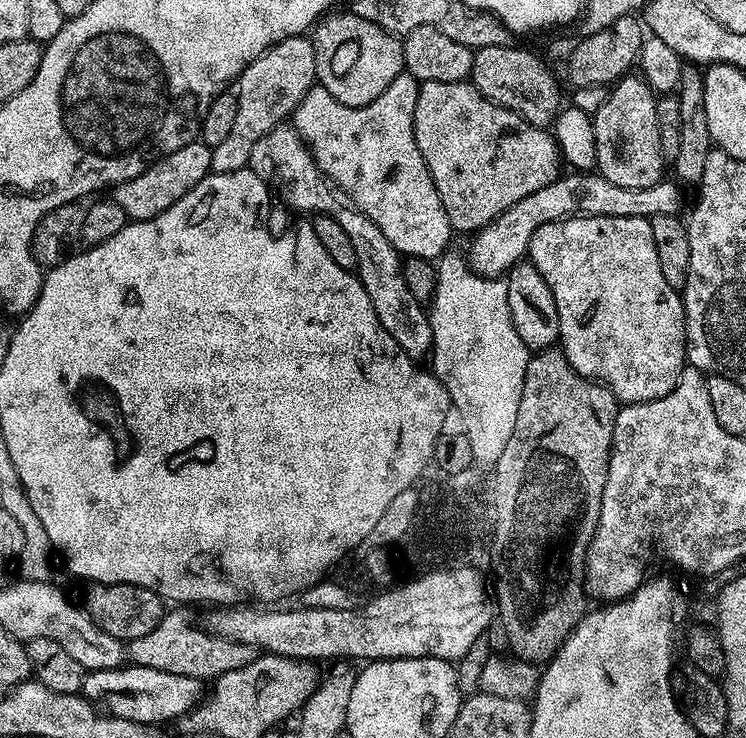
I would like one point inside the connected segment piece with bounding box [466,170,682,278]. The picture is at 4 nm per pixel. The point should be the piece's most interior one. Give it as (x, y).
(494, 250)

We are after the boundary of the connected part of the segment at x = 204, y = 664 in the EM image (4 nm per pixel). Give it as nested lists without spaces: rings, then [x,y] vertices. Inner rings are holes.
[[[165,611],[162,622],[158,622],[158,626],[150,630],[150,634],[131,641],[126,648],[131,663],[154,670],[166,670],[166,674],[186,674],[190,678],[198,678],[201,682],[211,682],[230,670],[246,667],[251,660],[256,659],[257,649],[221,636],[213,636],[211,631],[192,624],[191,618],[184,612],[187,611]]]

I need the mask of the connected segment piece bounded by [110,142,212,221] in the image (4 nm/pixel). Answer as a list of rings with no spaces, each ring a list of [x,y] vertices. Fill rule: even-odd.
[[[193,142],[155,160],[146,171],[138,174],[138,178],[117,184],[111,189],[110,196],[118,202],[118,206],[122,206],[122,210],[126,210],[129,221],[149,220],[162,214],[162,210],[174,206],[178,198],[194,190],[194,186],[198,186],[198,182],[202,182],[202,178],[206,178],[211,172],[212,149],[203,142]]]

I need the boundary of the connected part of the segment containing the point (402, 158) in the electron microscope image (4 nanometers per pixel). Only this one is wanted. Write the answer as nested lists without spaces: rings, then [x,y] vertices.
[[[402,71],[374,102],[366,106],[346,106],[336,101],[330,90],[313,86],[302,98],[296,111],[290,117],[291,127],[304,140],[304,145],[311,150],[316,165],[326,173],[332,181],[347,195],[352,197],[356,208],[386,234],[390,246],[394,246],[401,257],[422,258],[435,261],[449,251],[448,243],[454,239],[450,226],[450,218],[446,218],[446,210],[442,210],[442,198],[438,198],[438,190],[430,178],[430,170],[418,150],[418,142],[414,138],[414,102],[418,102],[418,90],[421,81]]]

